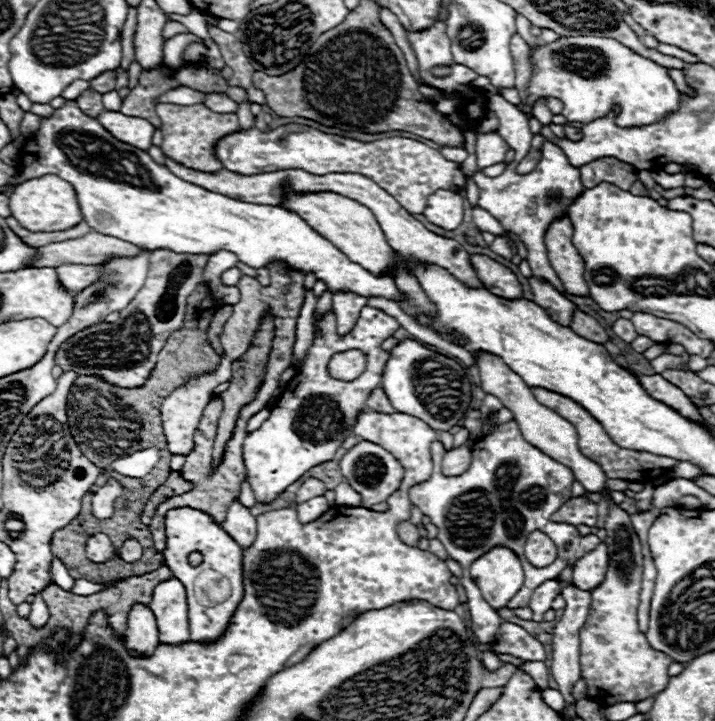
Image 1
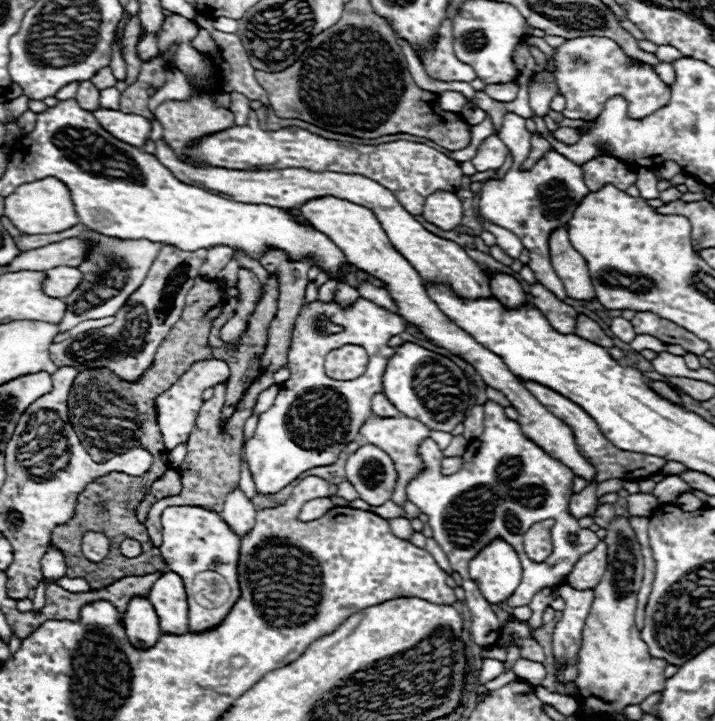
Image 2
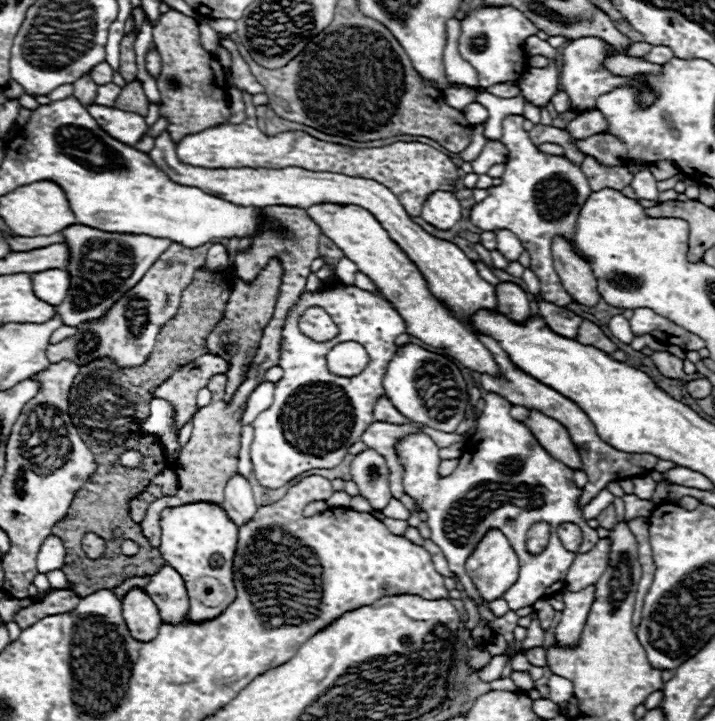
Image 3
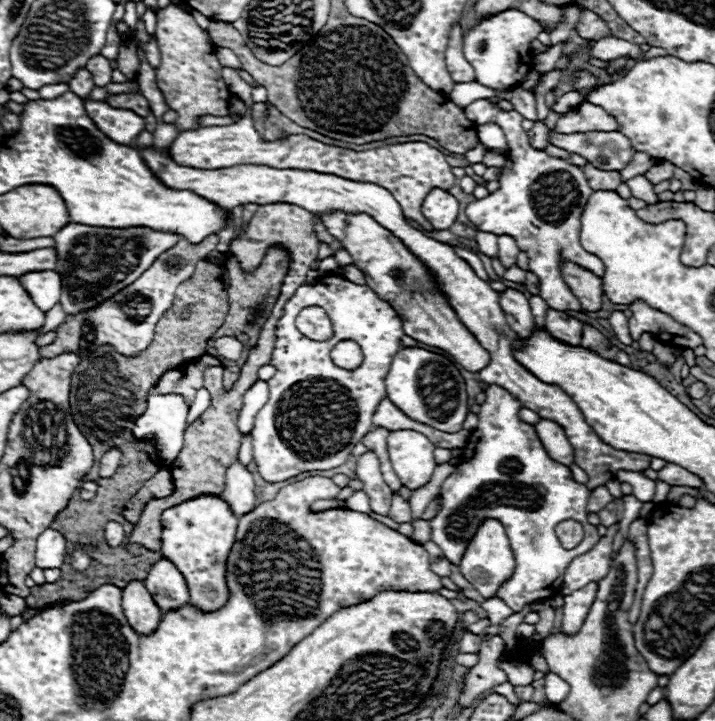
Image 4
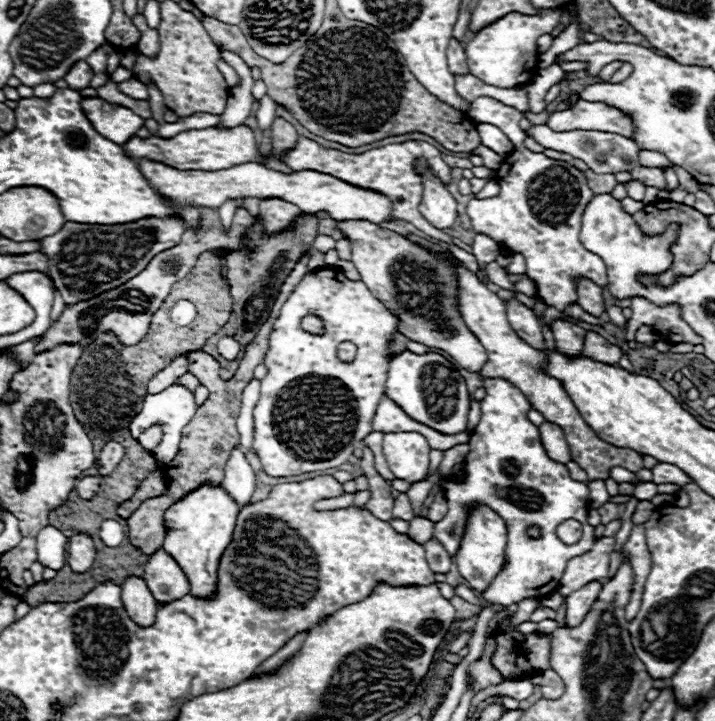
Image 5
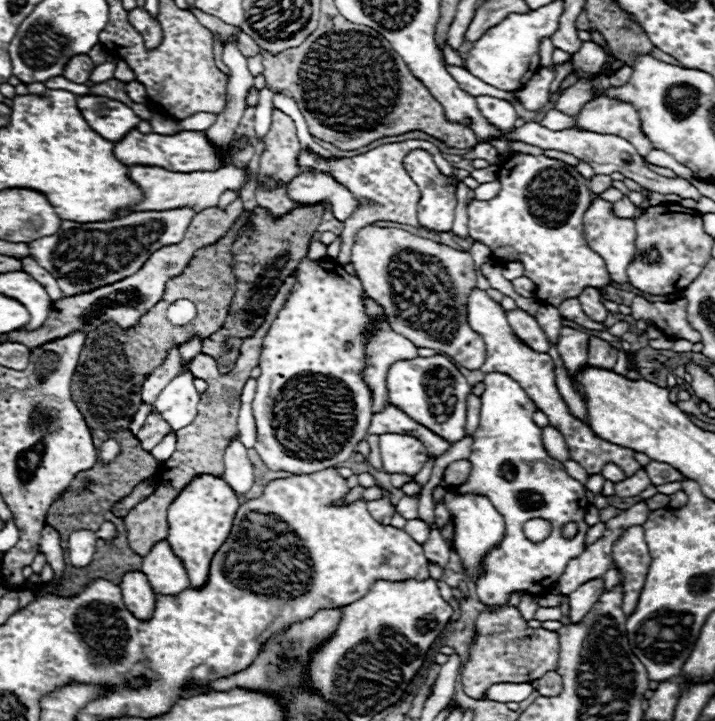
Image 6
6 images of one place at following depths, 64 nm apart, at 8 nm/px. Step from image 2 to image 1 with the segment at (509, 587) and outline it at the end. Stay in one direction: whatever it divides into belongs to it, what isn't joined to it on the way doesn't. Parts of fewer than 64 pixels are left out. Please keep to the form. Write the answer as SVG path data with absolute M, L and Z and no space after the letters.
M494 548L470 566L470 574L478 584L484 600L494 608L506 608L510 598L522 588L524 572L520 560L508 548Z

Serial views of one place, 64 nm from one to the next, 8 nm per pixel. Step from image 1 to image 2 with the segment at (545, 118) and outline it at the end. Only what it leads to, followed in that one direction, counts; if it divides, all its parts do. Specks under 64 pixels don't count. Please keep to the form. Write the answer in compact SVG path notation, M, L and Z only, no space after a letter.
M536 72L530 84L530 108L536 116L544 118L550 112L550 100L556 96L556 84L552 74Z

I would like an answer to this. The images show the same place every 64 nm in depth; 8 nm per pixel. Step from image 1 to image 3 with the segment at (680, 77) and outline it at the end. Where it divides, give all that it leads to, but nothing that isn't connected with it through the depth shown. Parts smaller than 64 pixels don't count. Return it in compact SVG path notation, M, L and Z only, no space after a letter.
M616 54L604 62L606 69L614 75L630 76L637 73L661 74L662 66L650 63L638 57L628 57L624 54Z

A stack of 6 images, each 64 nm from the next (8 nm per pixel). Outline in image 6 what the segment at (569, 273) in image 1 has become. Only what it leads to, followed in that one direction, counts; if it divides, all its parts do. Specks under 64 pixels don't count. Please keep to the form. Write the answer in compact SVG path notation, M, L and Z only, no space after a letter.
M592 286L584 288L584 290L580 292L578 300L580 300L580 304L582 304L582 310L584 310L592 320L604 322L604 318L608 316L608 310L604 308L604 304L602 304L602 300L600 300L600 290L598 290L598 288L592 288Z

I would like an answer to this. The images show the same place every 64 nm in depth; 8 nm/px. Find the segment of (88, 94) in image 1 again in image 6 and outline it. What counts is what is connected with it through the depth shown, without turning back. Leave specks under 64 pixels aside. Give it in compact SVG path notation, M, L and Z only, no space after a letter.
M76 56L72 62L68 62L68 70L64 70L64 78L76 84L86 84L90 80L90 74L94 70L94 64L90 56Z

